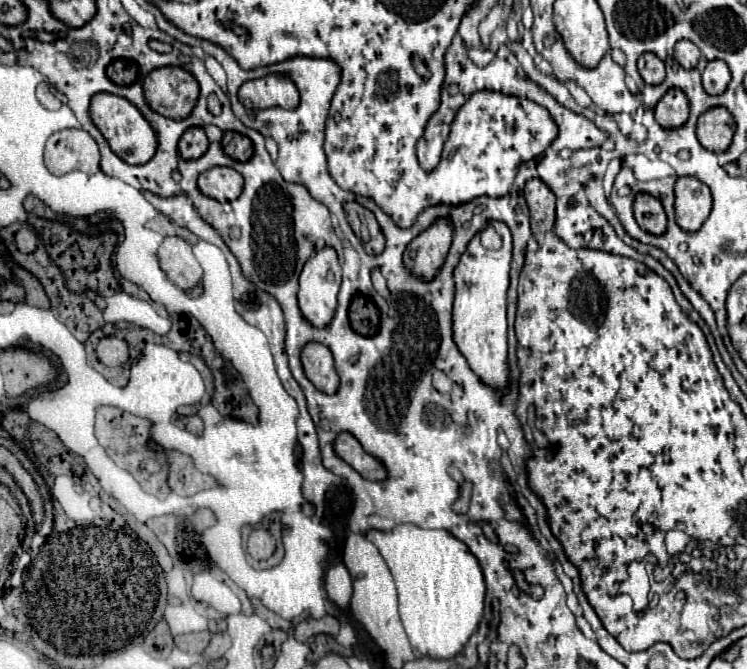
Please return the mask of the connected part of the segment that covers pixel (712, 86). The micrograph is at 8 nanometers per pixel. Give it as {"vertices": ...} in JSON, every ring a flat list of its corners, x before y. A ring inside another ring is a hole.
{"vertices":[[709,61,703,71,703,89,709,95,721,95,731,81,731,73,725,61]]}

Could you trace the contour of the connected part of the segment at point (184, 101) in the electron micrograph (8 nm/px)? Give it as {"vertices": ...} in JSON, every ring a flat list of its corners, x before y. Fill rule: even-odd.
{"vertices":[[159,67,143,79,145,101,169,119,185,119,199,97,199,83,181,67]]}

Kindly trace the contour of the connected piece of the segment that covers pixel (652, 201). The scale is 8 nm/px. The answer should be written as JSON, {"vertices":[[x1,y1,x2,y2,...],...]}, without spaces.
{"vertices":[[637,195,635,199,635,219,639,227,651,235,663,235,667,227,667,217,663,205,651,195]]}

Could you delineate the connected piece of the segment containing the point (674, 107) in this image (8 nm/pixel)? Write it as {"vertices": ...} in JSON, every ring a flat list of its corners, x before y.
{"vertices":[[669,89,655,107,655,119,663,129,681,127,689,119,689,101,681,89]]}

